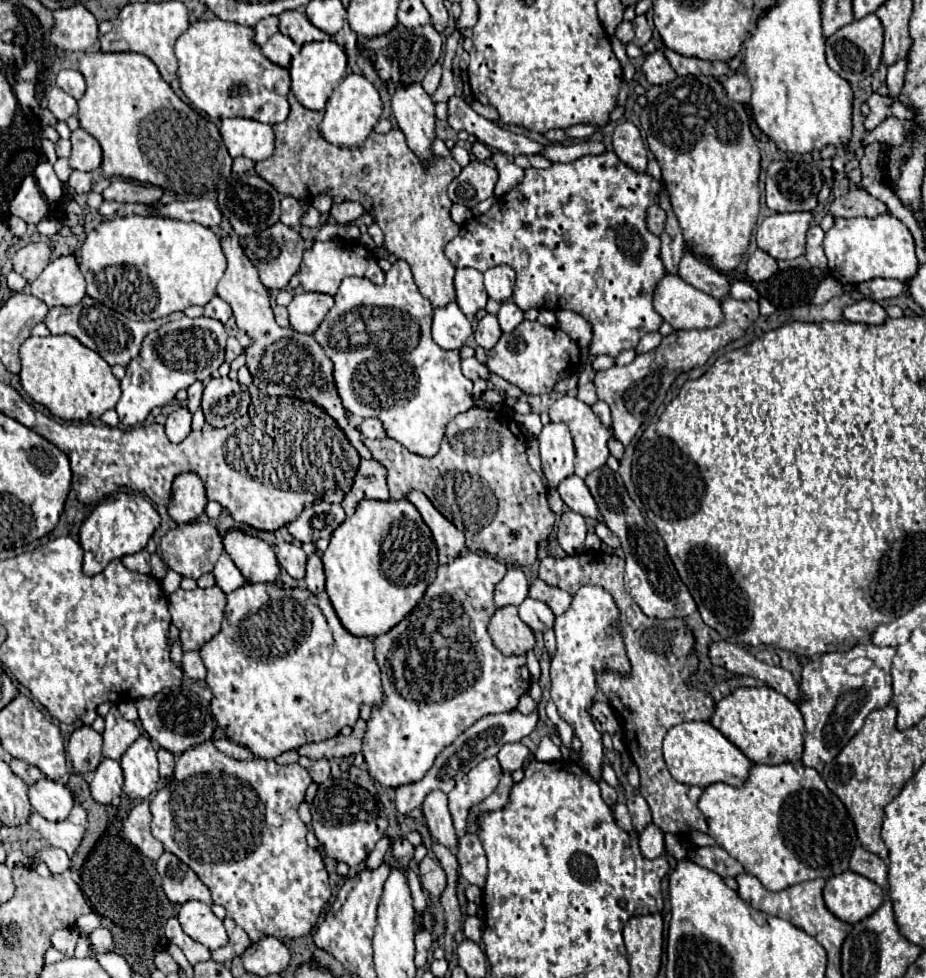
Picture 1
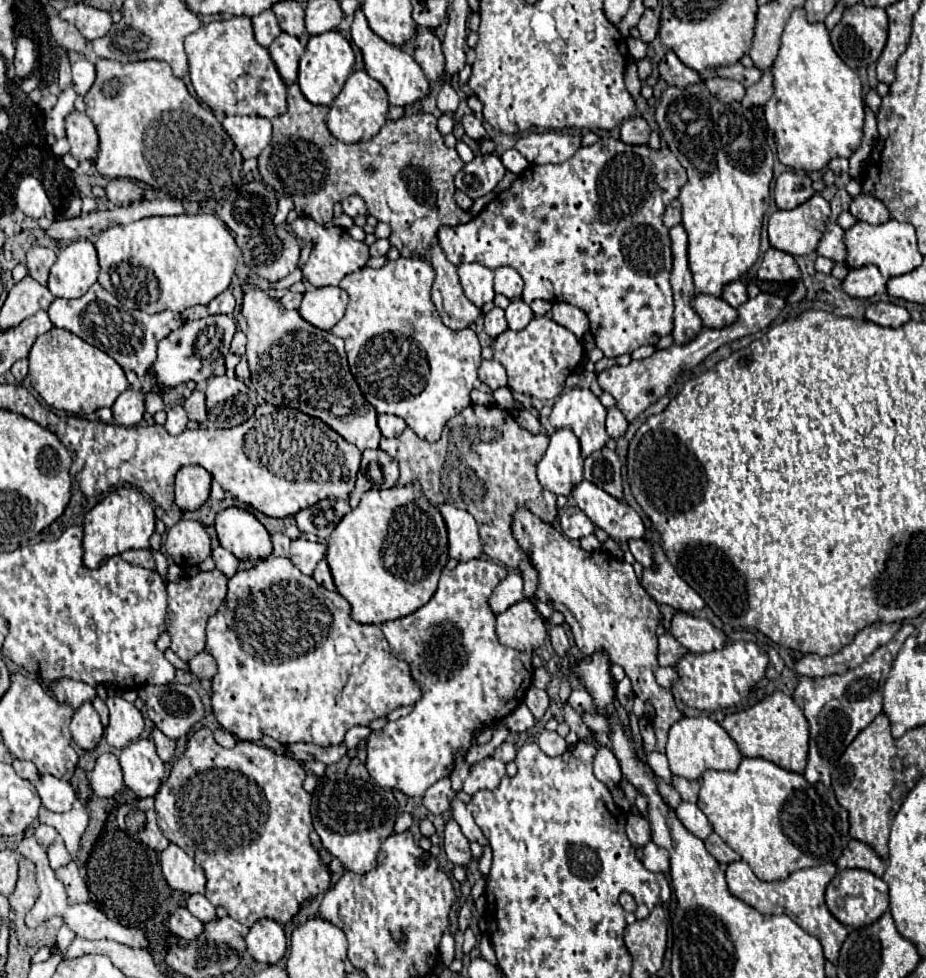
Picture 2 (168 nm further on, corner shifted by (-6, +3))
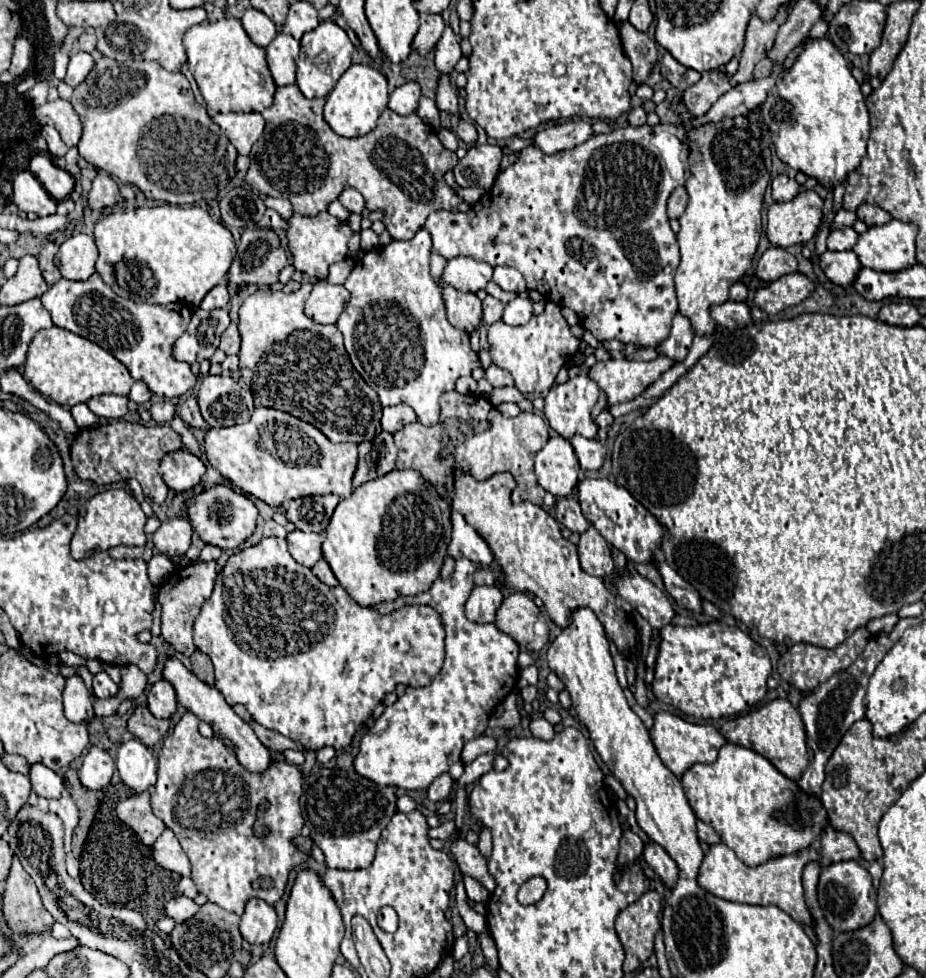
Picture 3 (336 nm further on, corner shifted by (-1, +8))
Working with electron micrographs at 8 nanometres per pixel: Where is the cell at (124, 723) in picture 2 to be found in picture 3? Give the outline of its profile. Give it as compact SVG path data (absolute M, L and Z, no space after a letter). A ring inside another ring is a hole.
M97 673L97 675L93 675L93 693L95 693L99 699L115 697L117 691L119 691L119 687L109 679L107 673Z

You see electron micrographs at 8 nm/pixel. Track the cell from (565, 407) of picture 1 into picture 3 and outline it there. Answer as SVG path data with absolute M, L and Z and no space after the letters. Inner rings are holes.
M575 377L569 379L563 385L553 385L551 391L545 397L545 417L549 421L549 425L563 435L565 439L571 439L573 435L583 435L587 439L595 439L597 435L597 425L591 417L591 409L595 407L599 399L599 387L597 383L593 383L589 377Z

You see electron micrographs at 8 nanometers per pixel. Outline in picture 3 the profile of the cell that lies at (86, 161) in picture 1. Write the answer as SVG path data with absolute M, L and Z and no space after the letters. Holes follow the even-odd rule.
M57 99L51 103L47 101L39 109L35 109L35 117L41 125L55 127L67 147L75 147L79 143L83 123L69 101L63 101L63 99Z

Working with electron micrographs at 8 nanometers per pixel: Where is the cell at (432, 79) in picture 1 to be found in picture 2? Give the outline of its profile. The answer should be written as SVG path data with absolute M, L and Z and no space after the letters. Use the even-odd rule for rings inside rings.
M418 28L414 38L414 60L420 64L430 82L438 80L444 74L444 54L440 48L440 38L430 28Z

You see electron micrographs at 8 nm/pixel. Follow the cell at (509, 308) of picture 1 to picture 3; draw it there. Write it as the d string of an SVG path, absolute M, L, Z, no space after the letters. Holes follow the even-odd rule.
M517 295L513 301L509 301L505 305L505 313L503 313L503 321L507 325L525 325L531 315L533 315L533 309L531 309L531 299L527 295Z

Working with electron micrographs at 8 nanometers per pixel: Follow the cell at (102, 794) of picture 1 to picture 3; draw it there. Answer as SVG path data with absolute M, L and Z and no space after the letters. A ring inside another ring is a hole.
M91 747L83 759L79 779L87 789L105 789L115 773L115 761L101 747Z

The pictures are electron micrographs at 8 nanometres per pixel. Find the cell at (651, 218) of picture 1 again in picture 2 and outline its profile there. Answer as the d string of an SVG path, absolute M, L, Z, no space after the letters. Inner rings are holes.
M674 200L674 202L670 202L670 204L666 206L664 224L666 224L668 228L672 228L672 226L676 226L676 224L680 224L680 222L682 222L682 204L680 204L680 200Z

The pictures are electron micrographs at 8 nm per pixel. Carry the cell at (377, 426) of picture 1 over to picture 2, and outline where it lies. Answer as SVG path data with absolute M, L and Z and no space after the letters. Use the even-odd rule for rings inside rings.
M380 414L378 416L378 426L382 430L384 438L394 438L400 436L406 428L406 422L400 416L388 416L388 414Z

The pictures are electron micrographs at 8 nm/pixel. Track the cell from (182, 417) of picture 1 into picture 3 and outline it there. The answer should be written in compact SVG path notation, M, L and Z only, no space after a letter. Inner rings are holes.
M171 401L153 403L153 407L151 407L151 417L153 417L157 423L169 423L169 421L175 417L175 403L171 403Z

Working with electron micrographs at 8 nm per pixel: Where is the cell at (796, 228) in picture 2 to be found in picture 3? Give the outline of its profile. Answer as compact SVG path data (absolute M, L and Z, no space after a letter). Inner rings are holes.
M801 191L787 203L773 203L767 211L767 239L777 247L807 243L823 219L823 199L815 191Z

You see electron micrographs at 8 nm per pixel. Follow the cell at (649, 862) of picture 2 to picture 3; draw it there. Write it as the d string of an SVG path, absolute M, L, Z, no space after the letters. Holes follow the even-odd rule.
M647 843L645 851L643 851L643 859L661 877L661 881L667 887L675 885L675 881L677 881L677 865L675 865L675 861L669 857L669 853L661 845Z

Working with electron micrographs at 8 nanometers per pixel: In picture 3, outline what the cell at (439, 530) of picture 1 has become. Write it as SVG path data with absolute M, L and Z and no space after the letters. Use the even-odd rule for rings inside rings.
M451 511L451 521L453 521L453 535L447 553L453 559L467 557L473 563L489 565L493 561L493 553L489 551L485 539L481 539L481 535L477 535L477 531L473 531L469 523L465 523L465 517L459 511Z

